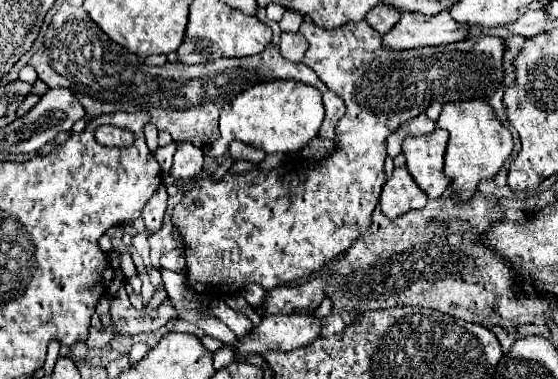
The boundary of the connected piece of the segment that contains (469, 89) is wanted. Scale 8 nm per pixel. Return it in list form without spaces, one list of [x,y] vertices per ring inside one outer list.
[[[358,21],[358,23],[348,23],[346,27],[338,27],[338,29],[322,29],[322,27],[316,27],[314,23],[302,23],[300,25],[300,33],[306,37],[308,41],[308,51],[304,55],[304,63],[308,67],[312,67],[318,77],[326,83],[326,87],[330,91],[334,91],[338,97],[344,99],[346,103],[346,113],[342,115],[342,119],[336,123],[336,151],[324,159],[324,161],[304,161],[301,159],[297,161],[298,165],[293,166],[291,163],[287,165],[280,165],[280,172],[272,169],[268,171],[248,171],[244,175],[230,175],[226,173],[220,181],[214,181],[212,177],[206,177],[206,179],[200,179],[200,183],[190,189],[184,197],[184,201],[180,205],[174,207],[174,213],[172,213],[172,223],[178,227],[180,235],[182,235],[182,241],[184,241],[184,257],[186,257],[186,277],[188,277],[188,285],[198,293],[198,295],[204,295],[204,297],[210,297],[210,299],[226,299],[230,297],[230,291],[240,291],[244,289],[246,285],[250,283],[256,283],[260,285],[262,289],[266,291],[272,291],[274,287],[278,285],[286,285],[286,283],[292,283],[296,279],[302,279],[302,277],[308,277],[316,271],[320,271],[324,265],[332,263],[338,255],[342,255],[358,235],[362,235],[366,231],[366,227],[370,225],[370,219],[372,219],[372,211],[374,207],[378,205],[378,197],[380,197],[380,191],[382,191],[382,185],[386,181],[386,175],[384,175],[384,159],[386,159],[386,151],[380,151],[380,147],[384,145],[386,137],[390,133],[394,133],[402,123],[418,117],[420,113],[426,111],[426,107],[432,103],[432,101],[440,101],[442,105],[444,103],[454,103],[454,101],[470,101],[470,99],[490,99],[494,95],[494,91],[502,85],[502,79],[504,79],[504,53],[506,53],[506,47],[504,47],[504,39],[500,37],[492,37],[492,35],[482,35],[478,39],[464,39],[464,41],[458,41],[458,43],[450,43],[450,45],[440,45],[440,47],[418,47],[418,49],[410,49],[410,51],[386,51],[380,43],[380,35],[370,29],[368,23],[364,21]]]

